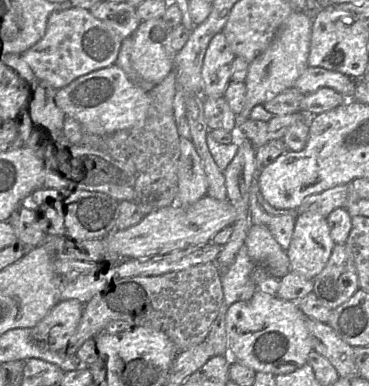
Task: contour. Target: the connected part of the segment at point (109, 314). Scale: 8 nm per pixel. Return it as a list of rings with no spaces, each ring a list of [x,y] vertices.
[[[216,262],[199,264],[199,265],[189,267],[184,270],[170,272],[170,273],[166,273],[166,274],[158,275],[158,276],[135,276],[135,277],[128,277],[128,278],[123,278],[123,279],[117,280],[117,281],[109,284],[108,286],[106,286],[103,290],[101,290],[99,293],[97,293],[88,303],[86,303],[84,305],[82,318],[81,318],[81,321],[79,323],[75,333],[70,338],[65,350],[59,351],[59,352],[64,353],[65,355],[75,354],[76,351],[80,348],[80,346],[86,340],[88,340],[90,338],[94,338],[97,333],[99,333],[102,330],[105,330],[105,327],[108,323],[110,323],[111,321],[114,321],[114,320],[128,321],[131,324],[133,324],[135,327],[147,327],[150,329],[161,331],[170,338],[170,340],[174,343],[176,349],[179,352],[185,351],[188,348],[190,348],[194,345],[200,344],[206,340],[207,335],[210,331],[210,328],[211,328],[214,320],[216,319],[216,317],[219,313],[220,307],[223,303],[223,296],[224,296],[224,293],[223,293],[223,287],[222,287],[221,279],[220,279],[220,272],[219,272]]]

